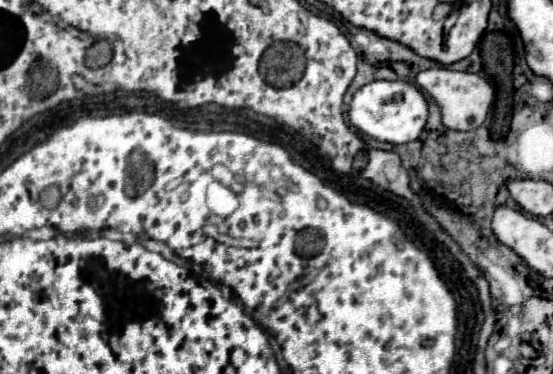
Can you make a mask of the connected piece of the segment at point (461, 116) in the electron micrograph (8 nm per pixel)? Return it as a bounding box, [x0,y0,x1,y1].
[415,67,495,131]

